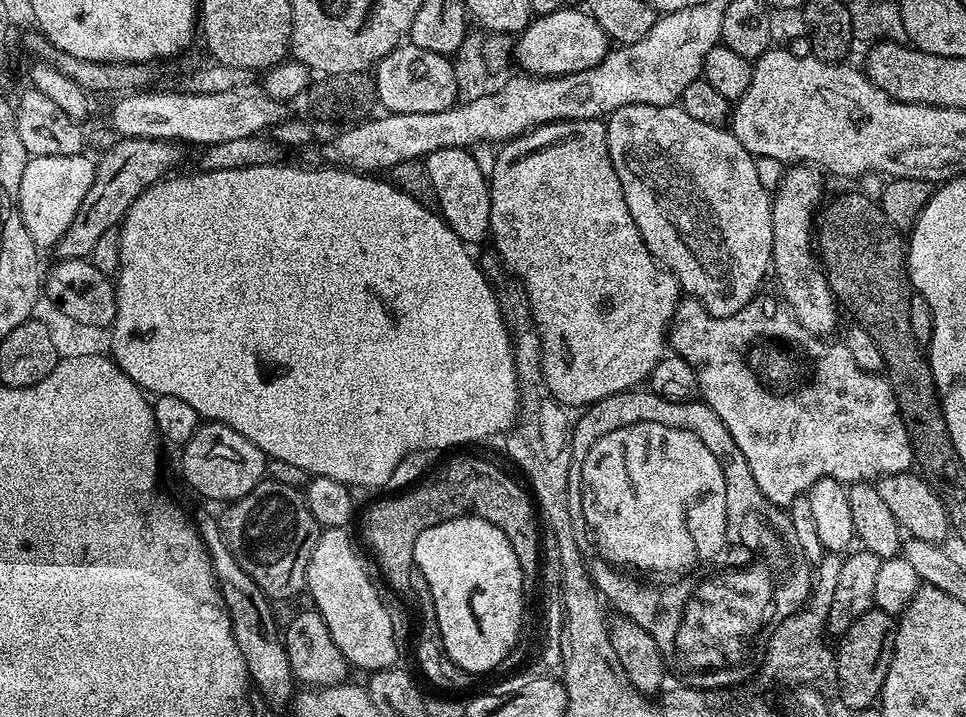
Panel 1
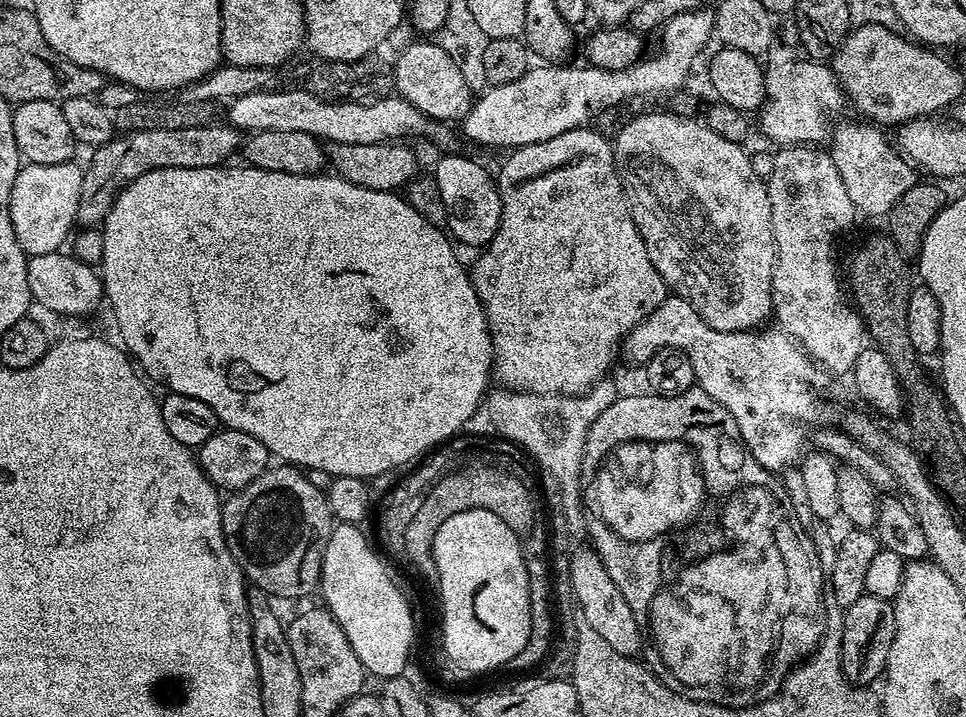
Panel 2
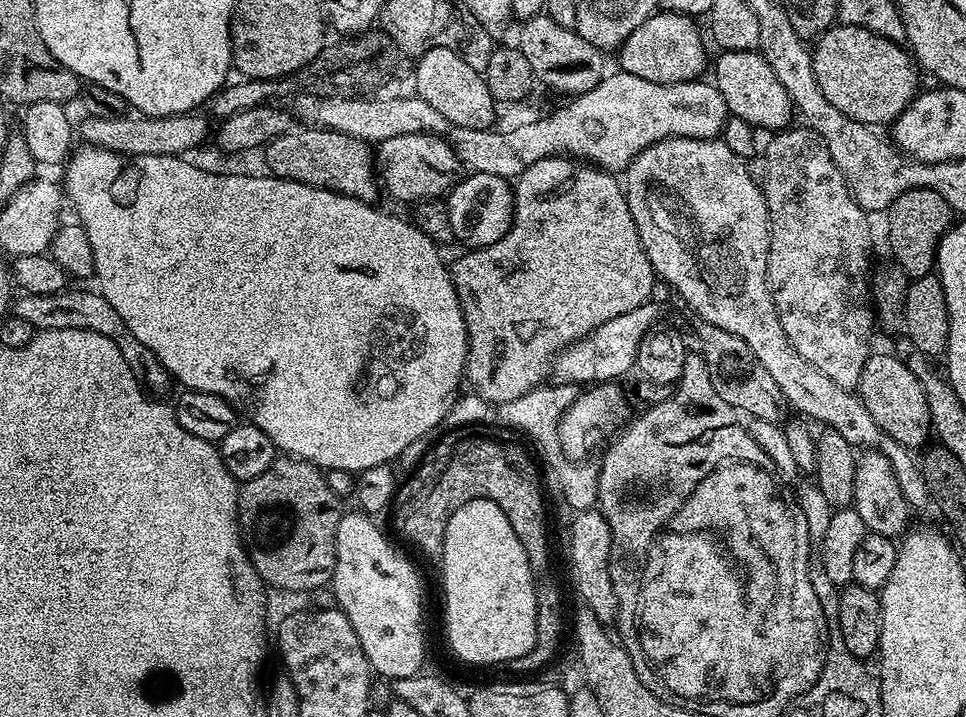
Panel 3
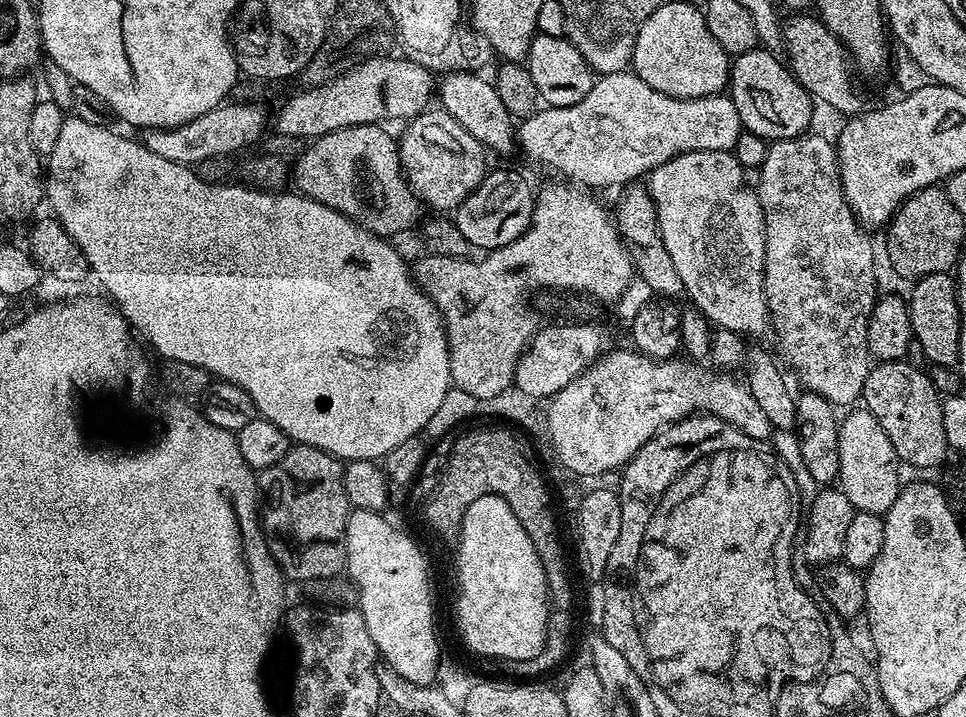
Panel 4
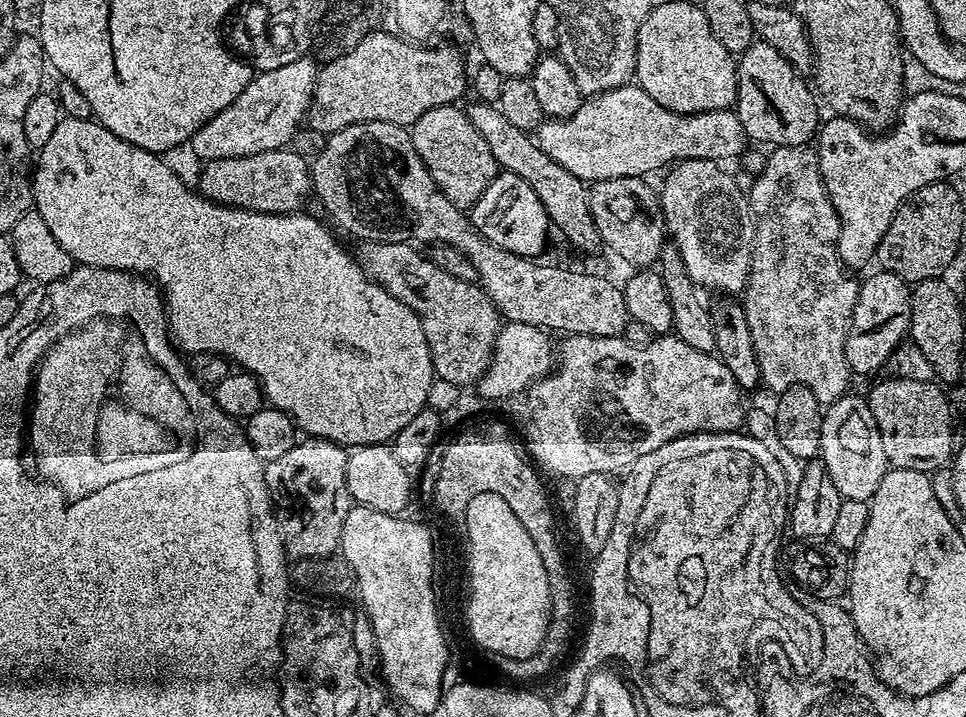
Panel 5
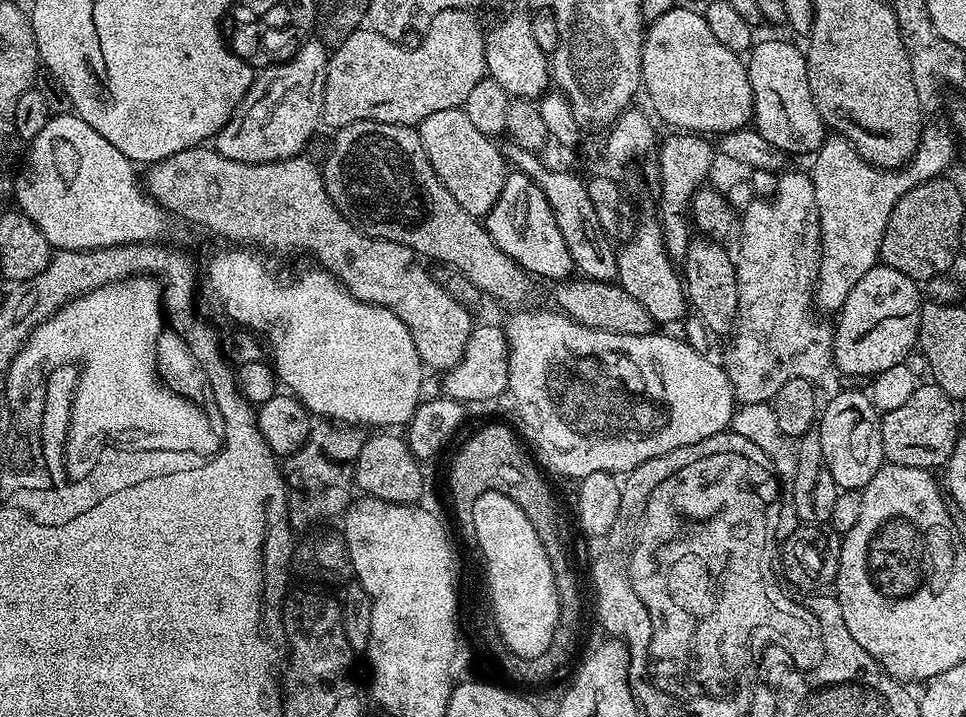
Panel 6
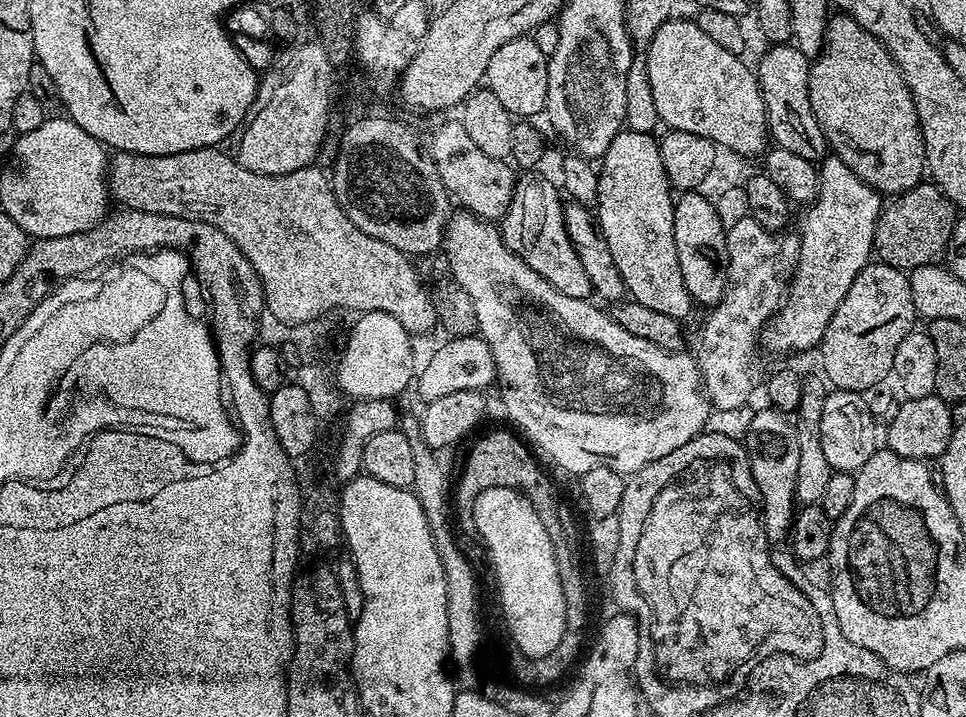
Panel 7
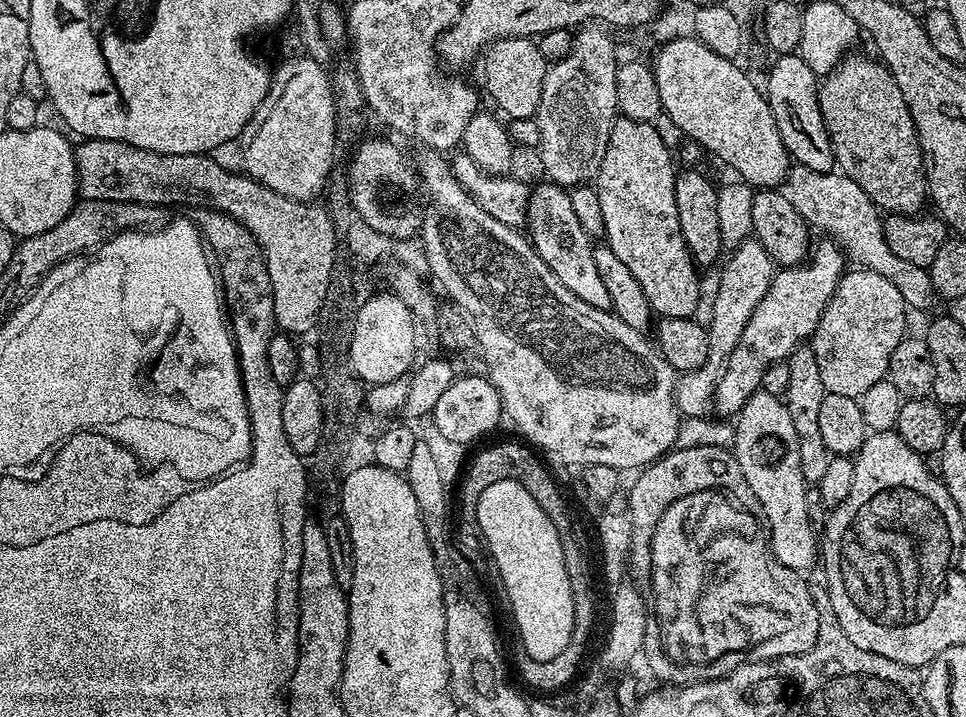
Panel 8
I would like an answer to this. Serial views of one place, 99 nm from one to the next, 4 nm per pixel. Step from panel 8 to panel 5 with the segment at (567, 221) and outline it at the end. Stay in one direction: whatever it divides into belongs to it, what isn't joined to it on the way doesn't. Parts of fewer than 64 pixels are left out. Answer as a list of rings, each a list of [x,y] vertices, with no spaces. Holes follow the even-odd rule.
[[[497,171],[490,186],[486,186],[482,198],[478,198],[478,202],[472,205],[468,213],[474,228],[490,242],[494,242],[494,246],[502,246],[502,250],[536,258],[548,244],[550,221],[546,210],[538,194],[530,190],[530,182],[526,182],[526,178],[518,178],[518,174]]]

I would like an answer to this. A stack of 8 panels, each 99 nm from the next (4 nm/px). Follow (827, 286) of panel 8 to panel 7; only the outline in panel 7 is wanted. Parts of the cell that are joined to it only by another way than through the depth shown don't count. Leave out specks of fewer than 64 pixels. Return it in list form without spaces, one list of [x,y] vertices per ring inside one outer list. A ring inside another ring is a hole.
[[[829,154],[818,164],[818,191],[815,203],[804,216],[804,225],[798,228],[800,249],[796,270],[792,274],[792,282],[788,286],[788,295],[781,304],[776,315],[769,320],[762,333],[763,347],[772,352],[808,352],[819,345],[834,312],[846,297],[846,292],[854,284],[859,272],[873,259],[874,230],[882,211],[882,196],[872,188],[842,158]]]

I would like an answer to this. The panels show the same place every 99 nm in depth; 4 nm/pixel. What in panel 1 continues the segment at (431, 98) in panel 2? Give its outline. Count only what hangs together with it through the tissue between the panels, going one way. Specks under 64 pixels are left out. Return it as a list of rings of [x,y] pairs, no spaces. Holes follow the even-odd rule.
[[[404,42],[379,60],[374,68],[376,98],[385,113],[434,114],[457,103],[453,61]]]

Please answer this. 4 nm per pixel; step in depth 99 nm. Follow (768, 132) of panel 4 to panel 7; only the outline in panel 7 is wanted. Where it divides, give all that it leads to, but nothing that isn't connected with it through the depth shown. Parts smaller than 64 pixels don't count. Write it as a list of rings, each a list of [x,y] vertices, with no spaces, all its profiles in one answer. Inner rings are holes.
[[[791,43],[774,44],[767,50],[769,52],[761,58],[760,65],[755,65],[754,71],[760,81],[771,139],[779,147],[798,154],[798,158],[819,162],[829,155],[830,145],[818,126],[818,118],[814,118],[814,110],[810,110],[809,57],[802,55]]]

